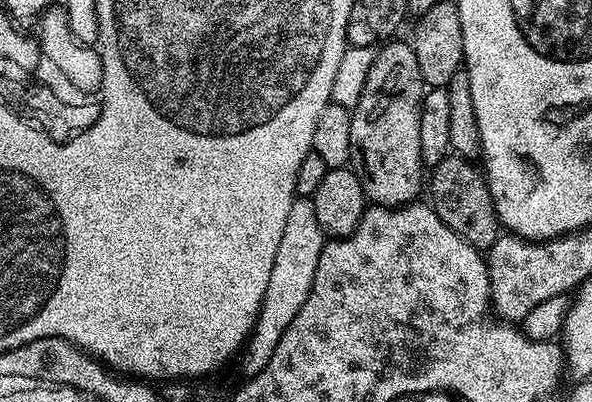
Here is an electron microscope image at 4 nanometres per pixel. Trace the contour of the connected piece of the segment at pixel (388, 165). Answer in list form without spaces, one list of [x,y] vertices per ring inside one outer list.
[[[388,41],[378,47],[364,87],[361,88],[359,102],[351,110],[349,124],[349,166],[361,180],[364,195],[374,205],[394,207],[416,201],[420,197],[419,185],[425,182],[425,167],[421,156],[421,104],[425,83],[421,68],[417,68],[417,56],[410,41],[395,41]]]

